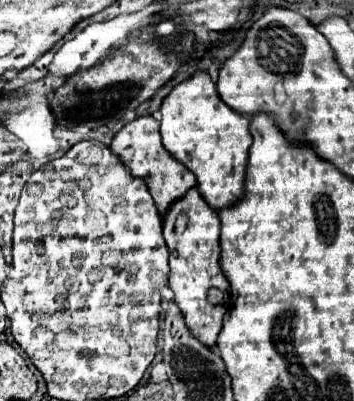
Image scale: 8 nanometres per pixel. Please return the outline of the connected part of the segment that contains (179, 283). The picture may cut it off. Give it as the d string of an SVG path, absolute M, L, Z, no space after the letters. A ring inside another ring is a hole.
M196 188L188 190L186 196L172 204L172 208L164 216L164 238L170 250L170 280L168 286L174 292L174 302L182 310L184 322L194 338L198 338L204 346L216 346L216 338L222 330L222 318L226 314L226 306L214 306L208 302L208 290L218 288L224 294L230 292L230 284L220 270L220 220L214 210L202 200ZM180 212L188 214L188 224L182 234L174 232L174 224Z

